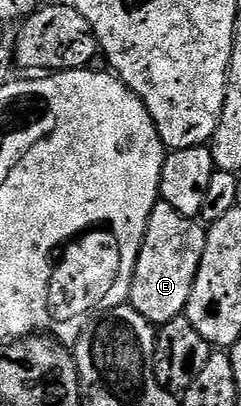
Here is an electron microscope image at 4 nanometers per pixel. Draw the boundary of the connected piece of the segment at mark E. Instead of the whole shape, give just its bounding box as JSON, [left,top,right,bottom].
[130,200,208,328]

